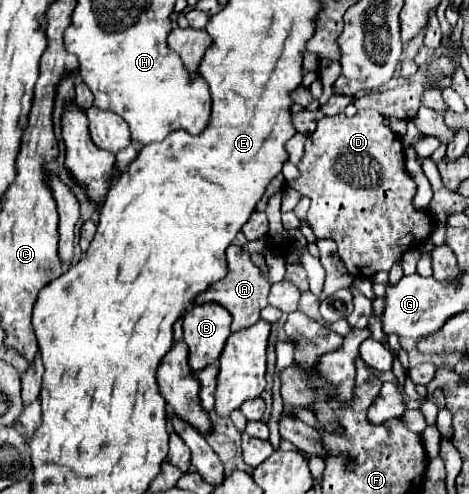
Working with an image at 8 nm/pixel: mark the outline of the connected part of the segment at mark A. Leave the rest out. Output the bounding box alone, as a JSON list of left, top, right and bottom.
[193,246,271,332]

